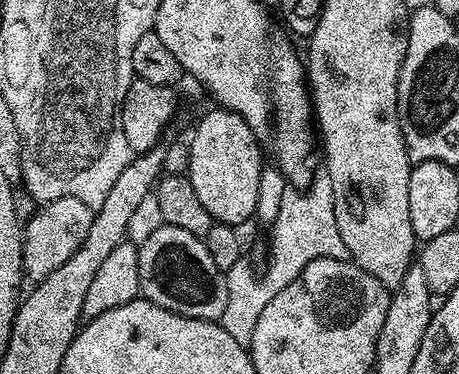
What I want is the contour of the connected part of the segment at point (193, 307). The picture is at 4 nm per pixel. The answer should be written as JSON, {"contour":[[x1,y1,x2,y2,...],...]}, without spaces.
{"contour":[[160,224,157,230,149,232,148,239,138,246,138,276,140,294,170,312,207,322,219,320,222,312,226,312,228,280,225,271,214,264,204,239,182,228]]}

